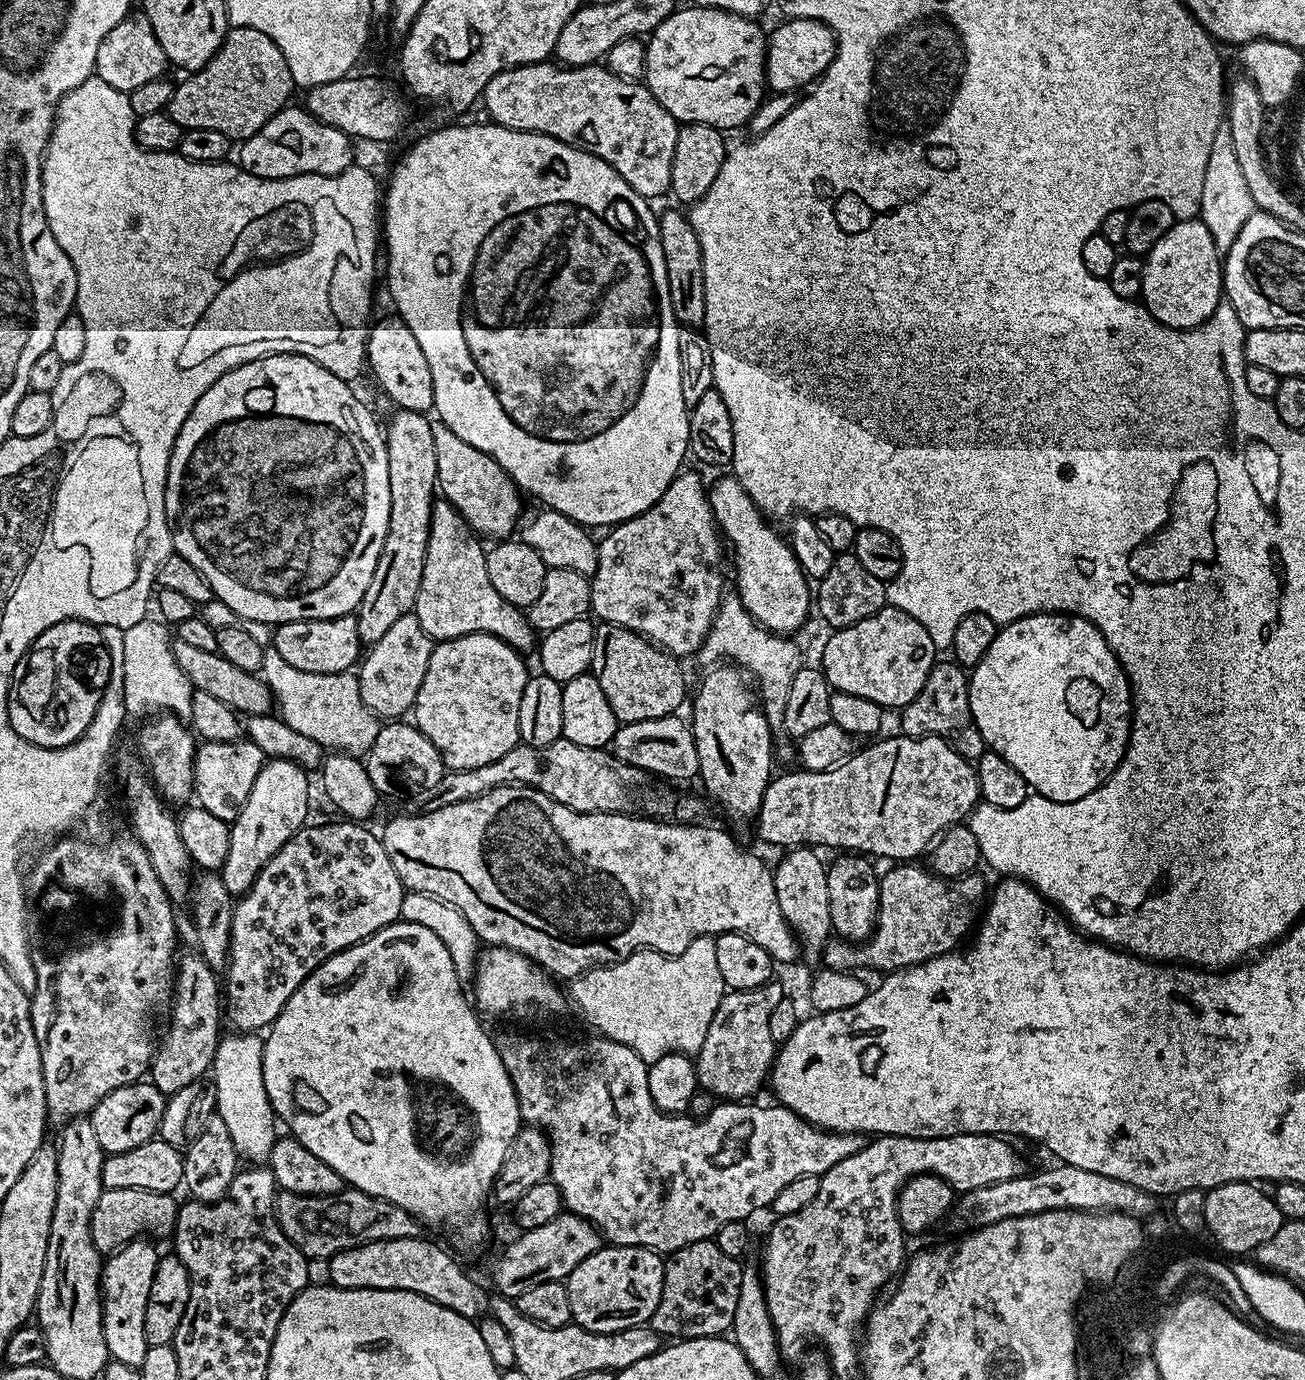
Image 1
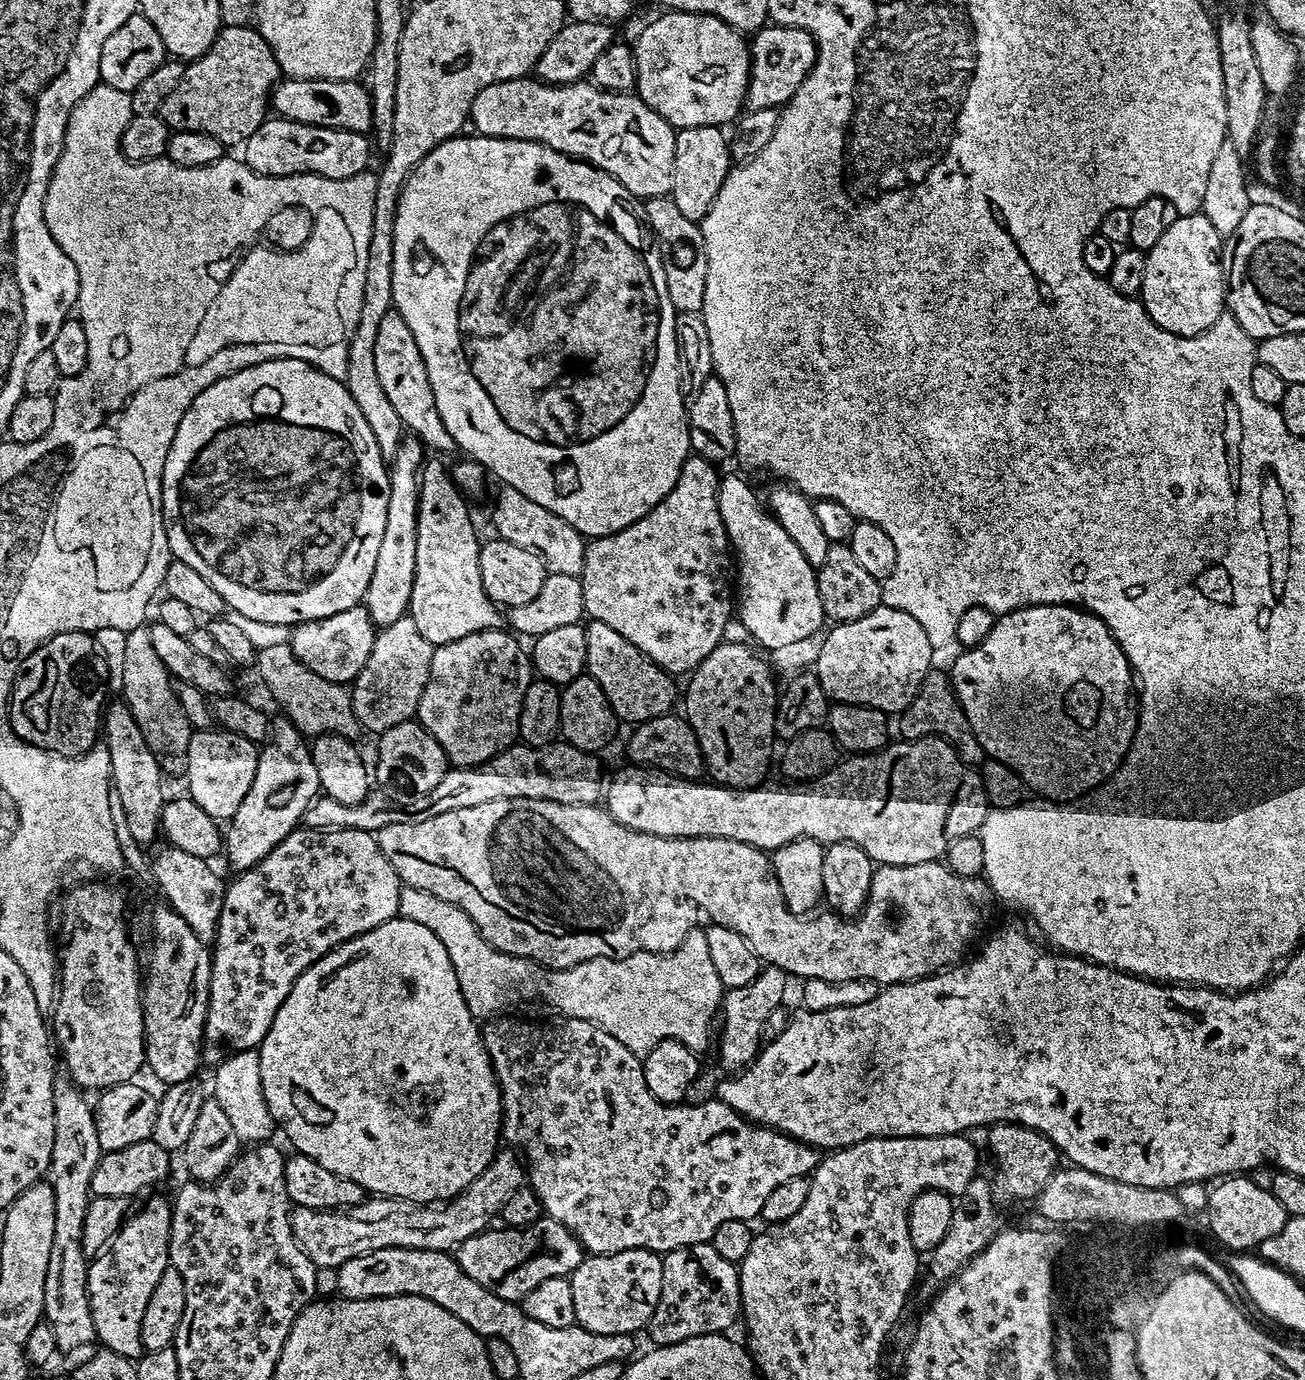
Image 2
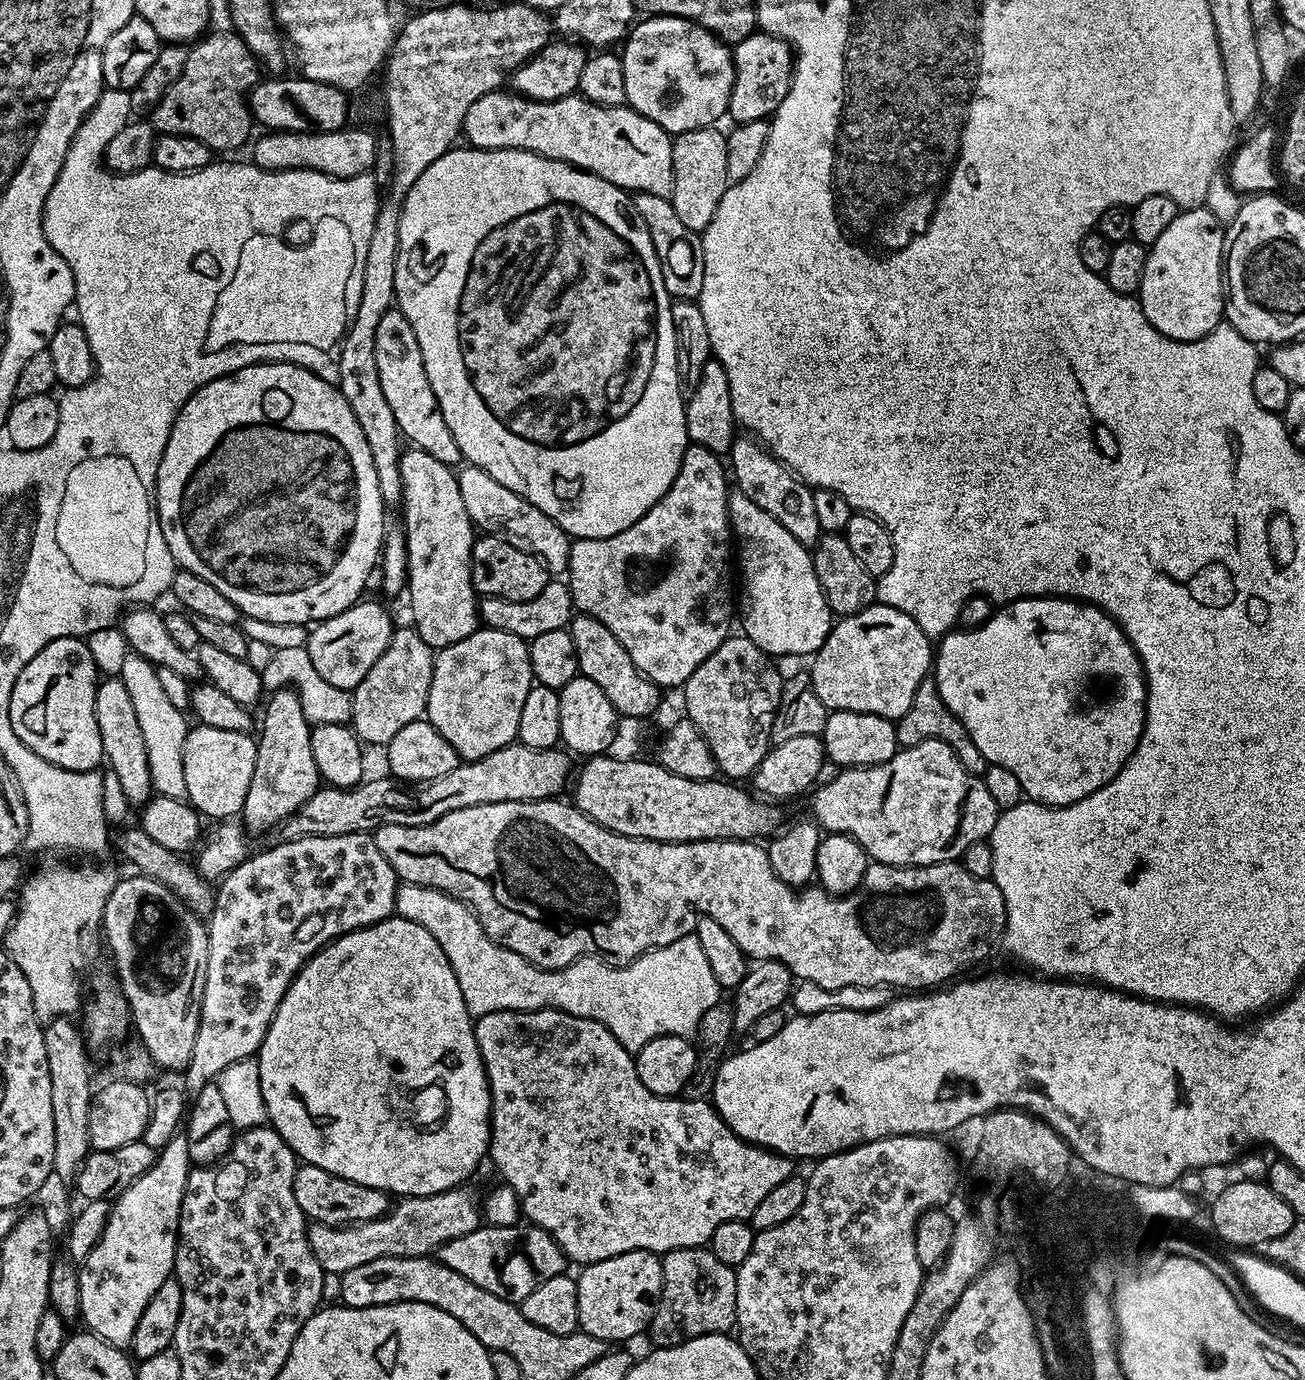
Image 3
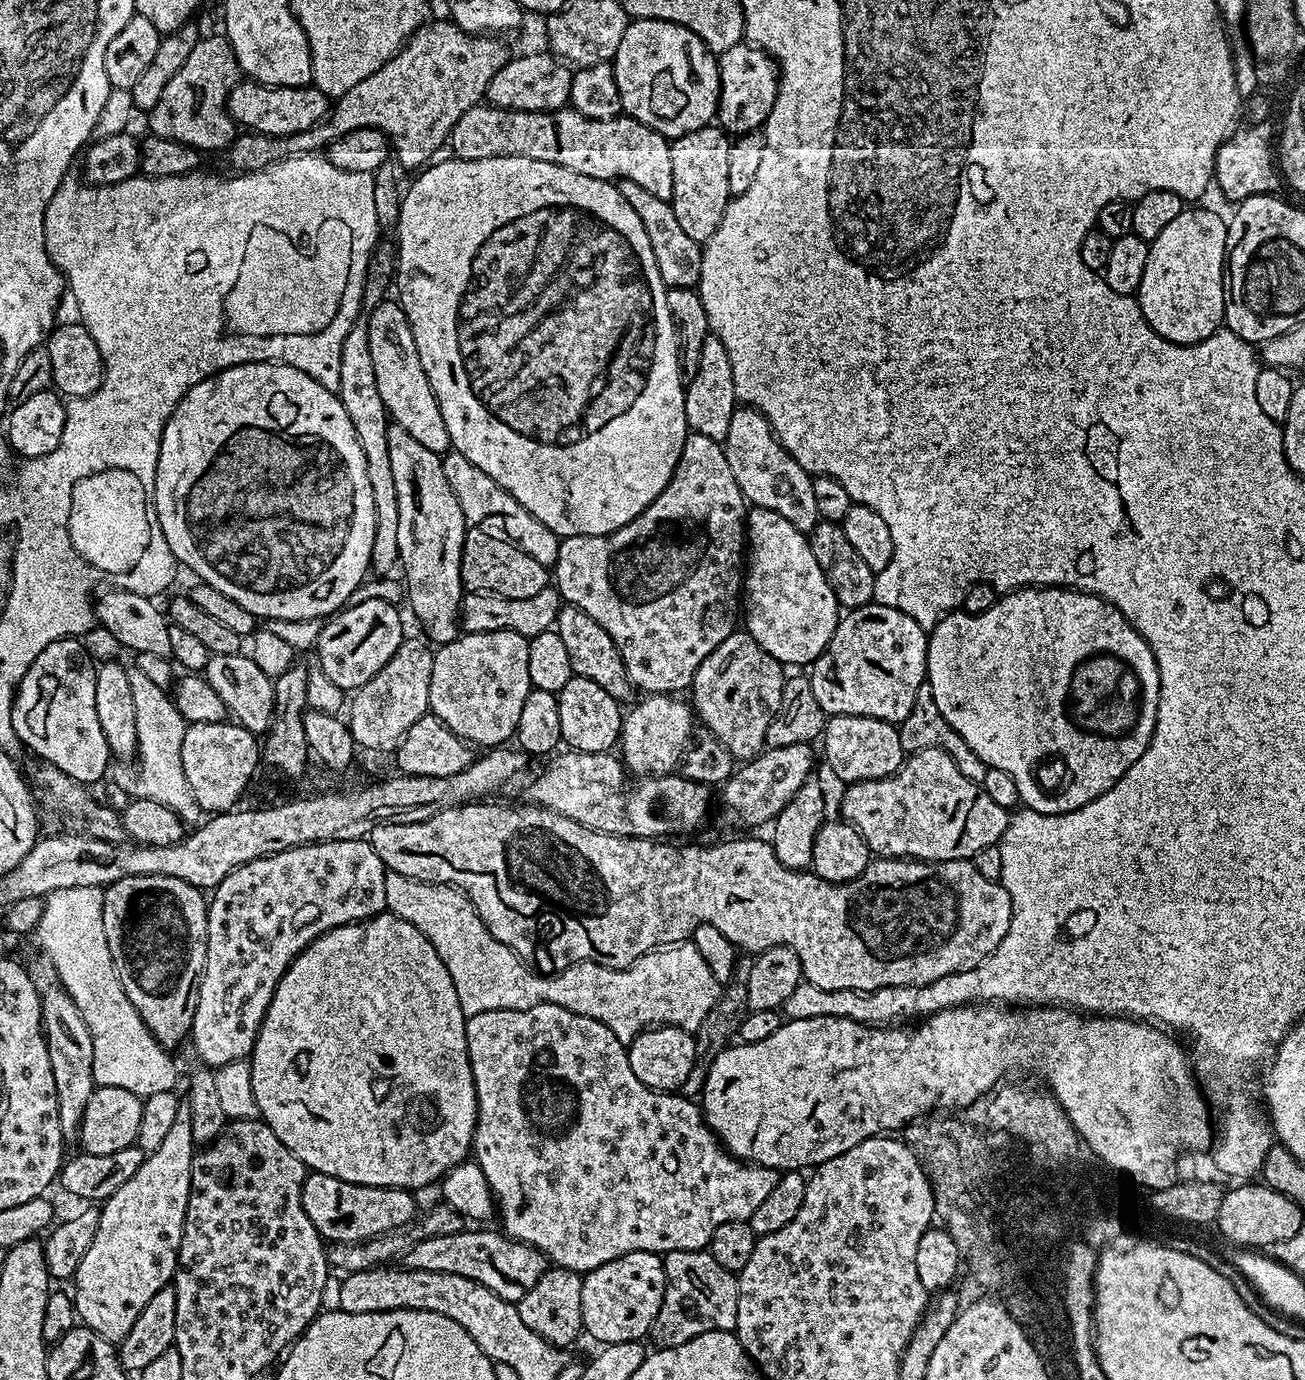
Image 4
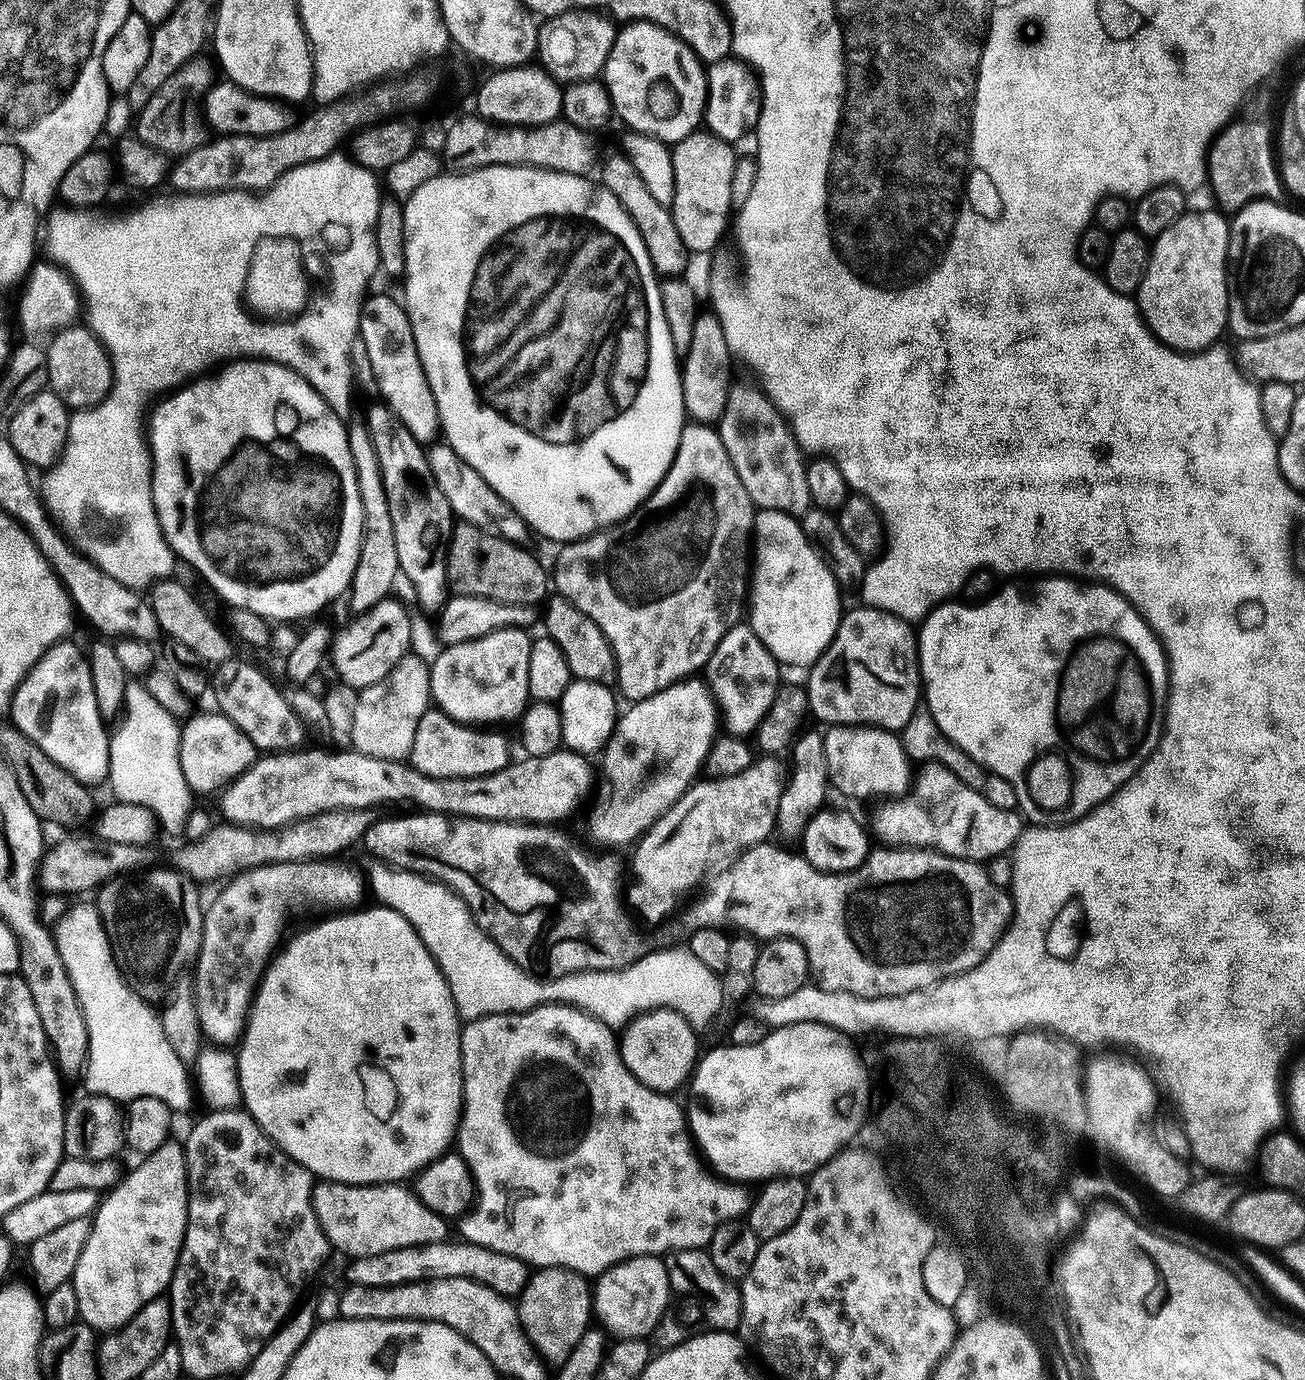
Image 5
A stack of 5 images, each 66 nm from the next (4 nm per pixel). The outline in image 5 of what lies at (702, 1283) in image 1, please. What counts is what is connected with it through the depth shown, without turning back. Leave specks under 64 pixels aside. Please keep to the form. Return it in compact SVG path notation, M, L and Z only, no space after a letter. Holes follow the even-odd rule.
M684 1248L680 1252L667 1253L664 1265L668 1271L670 1296L664 1316L656 1324L650 1340L657 1349L667 1350L678 1346L689 1336L701 1330L732 1332L740 1326L740 1290L714 1266L707 1251Z

